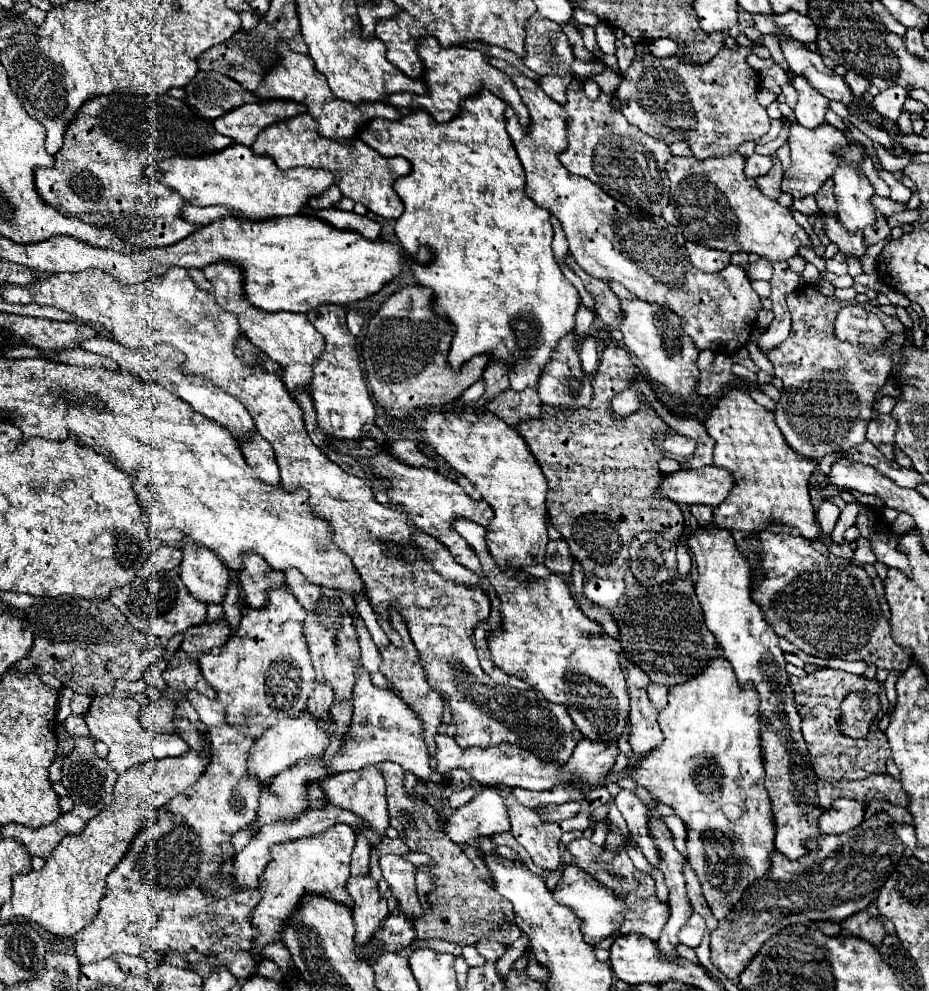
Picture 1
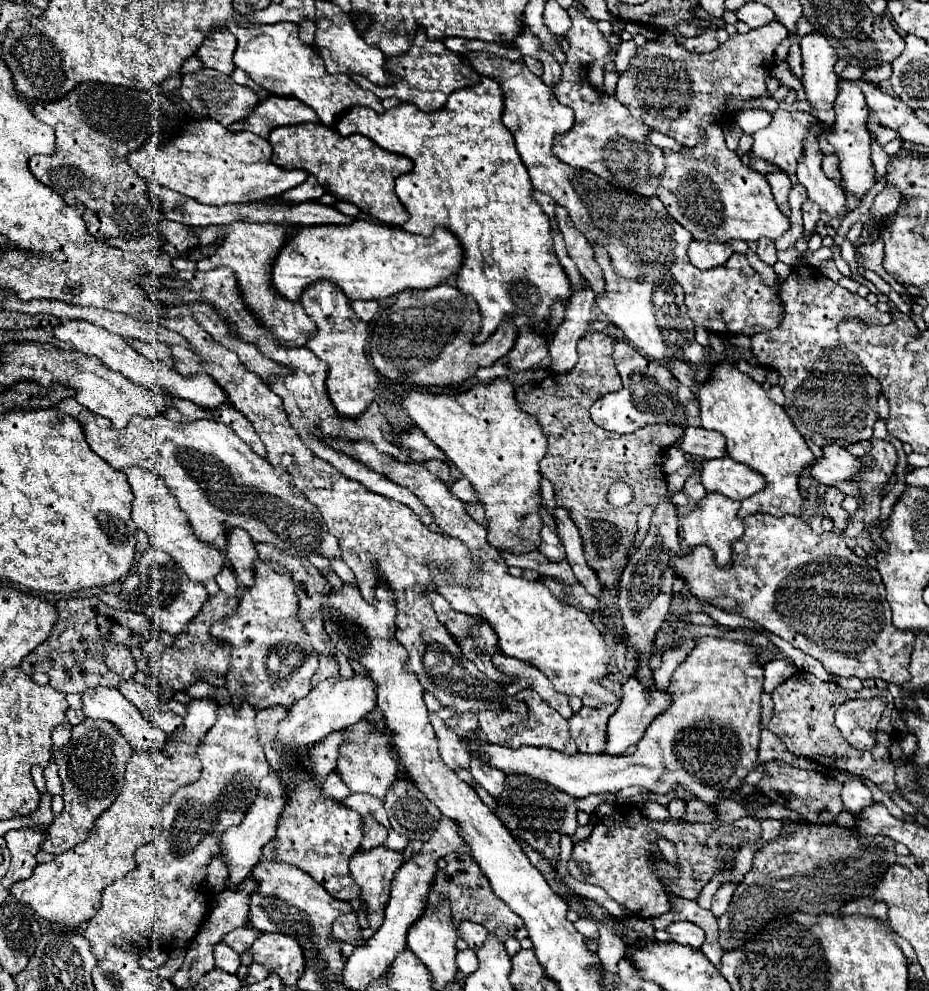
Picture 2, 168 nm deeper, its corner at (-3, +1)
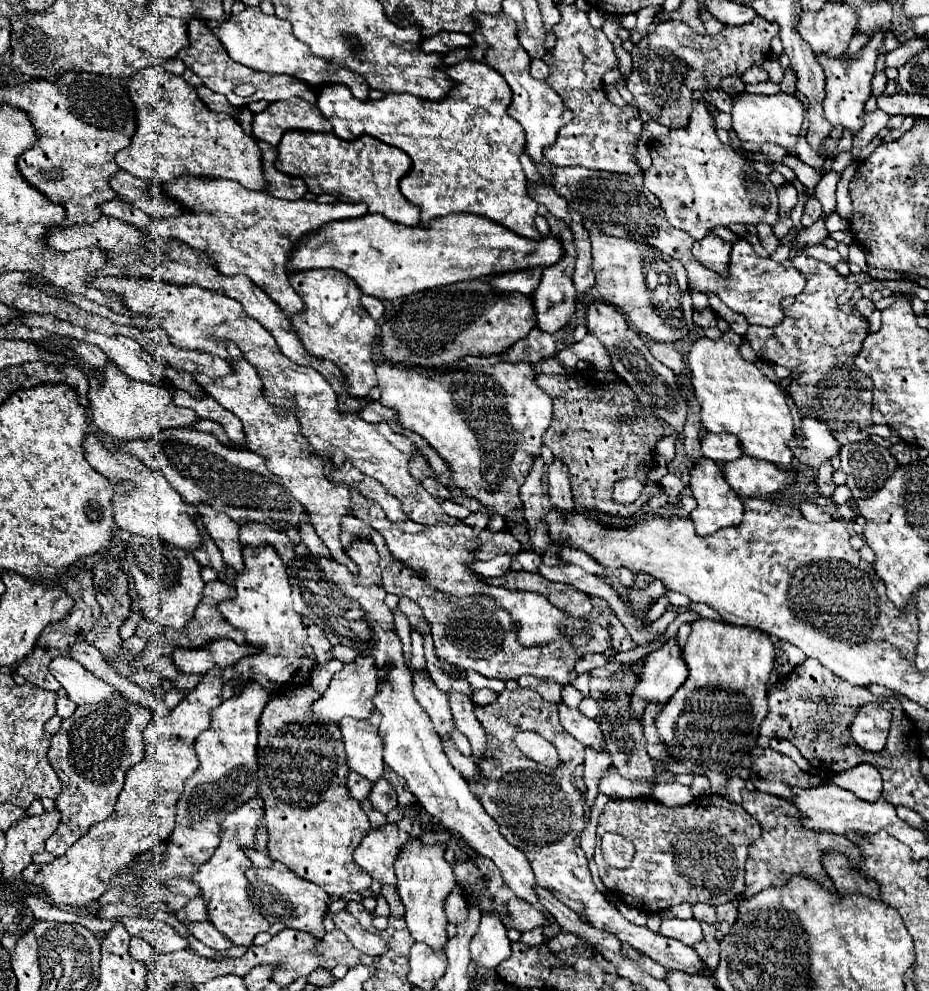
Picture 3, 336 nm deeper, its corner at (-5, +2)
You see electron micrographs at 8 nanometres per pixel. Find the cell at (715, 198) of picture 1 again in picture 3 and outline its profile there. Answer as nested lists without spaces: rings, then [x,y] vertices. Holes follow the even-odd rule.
[[[694,101],[690,123],[686,129],[670,131],[668,137],[650,143],[652,167],[646,171],[644,187],[650,189],[668,215],[668,221],[694,239],[702,239],[716,227],[730,225],[776,225],[778,197],[776,187],[766,175],[760,175],[746,159],[724,145],[716,135],[716,125],[702,101]]]

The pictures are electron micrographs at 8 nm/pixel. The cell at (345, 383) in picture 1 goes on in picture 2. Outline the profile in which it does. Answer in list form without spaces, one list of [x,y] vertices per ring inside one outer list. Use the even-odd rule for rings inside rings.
[[[326,280],[312,282],[310,288],[302,292],[300,304],[316,322],[316,334],[308,340],[306,346],[330,366],[326,386],[334,408],[342,412],[342,416],[346,418],[360,416],[376,398],[374,390],[378,388],[376,368],[368,362],[364,352],[366,338],[368,338],[368,324],[354,314],[350,300],[344,296],[342,288],[336,288],[332,282],[326,282]]]

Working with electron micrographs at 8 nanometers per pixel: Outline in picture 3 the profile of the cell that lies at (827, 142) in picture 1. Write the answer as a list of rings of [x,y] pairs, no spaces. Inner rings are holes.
[[[742,93],[738,97],[734,97],[734,105],[732,105],[732,129],[736,131],[740,141],[750,141],[756,145],[764,145],[764,143],[774,143],[784,147],[788,153],[796,149],[798,145],[798,137],[800,137],[800,129],[804,123],[804,105],[794,97],[794,95],[750,95],[750,93]]]

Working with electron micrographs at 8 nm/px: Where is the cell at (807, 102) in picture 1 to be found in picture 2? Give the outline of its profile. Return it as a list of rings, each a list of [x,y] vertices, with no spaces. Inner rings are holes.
[[[816,30],[800,40],[802,48],[802,68],[804,68],[804,90],[810,104],[818,110],[830,110],[834,96],[838,94],[838,76],[834,74],[834,64],[838,54],[830,42]]]

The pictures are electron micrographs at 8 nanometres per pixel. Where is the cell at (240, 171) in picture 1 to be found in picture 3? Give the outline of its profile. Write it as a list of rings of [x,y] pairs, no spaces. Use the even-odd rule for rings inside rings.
[[[162,65],[140,69],[128,81],[136,105],[138,129],[132,143],[116,153],[116,163],[134,177],[172,183],[184,175],[204,179],[234,179],[246,189],[268,191],[260,147],[230,115],[212,113],[196,95],[194,85],[170,75]]]

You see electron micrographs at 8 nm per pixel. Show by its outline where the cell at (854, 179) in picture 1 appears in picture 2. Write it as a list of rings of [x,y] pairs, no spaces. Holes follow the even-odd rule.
[[[840,78],[838,82],[838,96],[834,100],[834,132],[828,136],[828,142],[834,146],[840,158],[840,172],[844,182],[844,192],[856,196],[858,200],[866,196],[866,192],[874,186],[874,166],[870,160],[870,132],[866,128],[868,122],[868,106],[864,94],[858,84]]]

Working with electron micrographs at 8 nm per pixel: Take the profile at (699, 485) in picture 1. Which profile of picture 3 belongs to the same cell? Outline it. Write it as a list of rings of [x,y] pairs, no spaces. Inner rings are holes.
[[[740,457],[724,463],[722,473],[728,485],[740,497],[766,497],[782,491],[790,481],[794,481],[794,473],[782,471],[774,463],[752,457]]]

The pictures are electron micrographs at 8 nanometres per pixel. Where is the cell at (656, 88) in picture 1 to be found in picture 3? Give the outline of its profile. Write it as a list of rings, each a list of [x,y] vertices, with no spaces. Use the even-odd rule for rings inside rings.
[[[760,17],[740,27],[726,27],[718,35],[698,35],[680,21],[656,25],[656,29],[630,51],[632,73],[626,83],[634,95],[636,107],[650,113],[656,123],[666,125],[668,129],[688,127],[694,103],[692,93],[708,93],[720,87],[722,77],[738,77],[750,67],[762,65],[770,55],[770,41],[778,37],[778,33],[778,23]]]

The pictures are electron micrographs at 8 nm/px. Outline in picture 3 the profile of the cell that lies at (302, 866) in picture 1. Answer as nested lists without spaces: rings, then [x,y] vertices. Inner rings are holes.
[[[310,685],[270,697],[258,729],[258,797],[264,799],[268,855],[282,861],[296,875],[314,881],[332,897],[360,893],[372,885],[352,859],[352,851],[370,831],[360,803],[346,789],[348,765],[340,727],[310,715],[310,705],[320,697]]]

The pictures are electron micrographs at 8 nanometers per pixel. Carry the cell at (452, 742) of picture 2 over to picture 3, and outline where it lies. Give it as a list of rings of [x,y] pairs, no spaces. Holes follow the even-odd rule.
[[[414,673],[414,695],[422,709],[430,715],[438,735],[450,739],[450,731],[456,729],[456,721],[448,703],[448,695],[434,685],[428,673],[426,675]]]

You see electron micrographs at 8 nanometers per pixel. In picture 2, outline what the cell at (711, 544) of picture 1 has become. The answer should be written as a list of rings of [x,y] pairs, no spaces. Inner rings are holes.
[[[706,492],[706,496],[696,504],[696,508],[682,520],[682,536],[684,542],[688,546],[698,546],[698,544],[706,544],[714,550],[716,562],[720,566],[730,564],[732,558],[732,542],[742,538],[744,534],[744,526],[742,526],[742,518],[738,516],[738,508],[740,502],[730,500],[718,492]]]

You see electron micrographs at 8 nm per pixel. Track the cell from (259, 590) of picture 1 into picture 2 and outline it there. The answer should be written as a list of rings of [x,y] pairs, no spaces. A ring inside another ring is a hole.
[[[230,528],[226,536],[226,558],[244,586],[254,584],[254,568],[252,562],[258,558],[254,552],[254,542],[250,534],[242,528]]]

